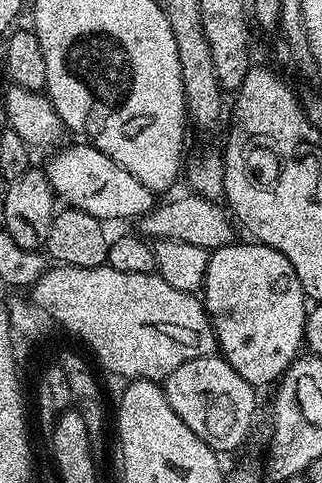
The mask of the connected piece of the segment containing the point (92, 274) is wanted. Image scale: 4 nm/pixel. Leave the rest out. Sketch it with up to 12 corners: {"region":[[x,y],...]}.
{"region":[[53,266],[34,305],[124,380],[210,357],[202,299],[156,274]]}

